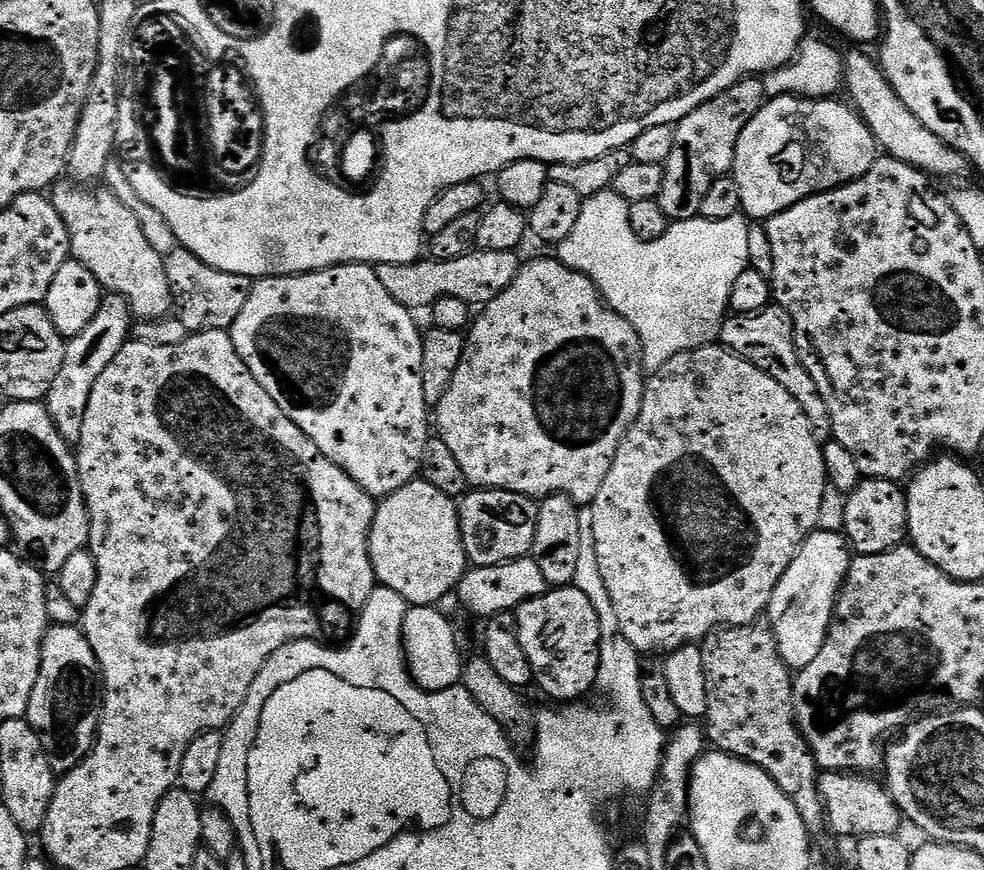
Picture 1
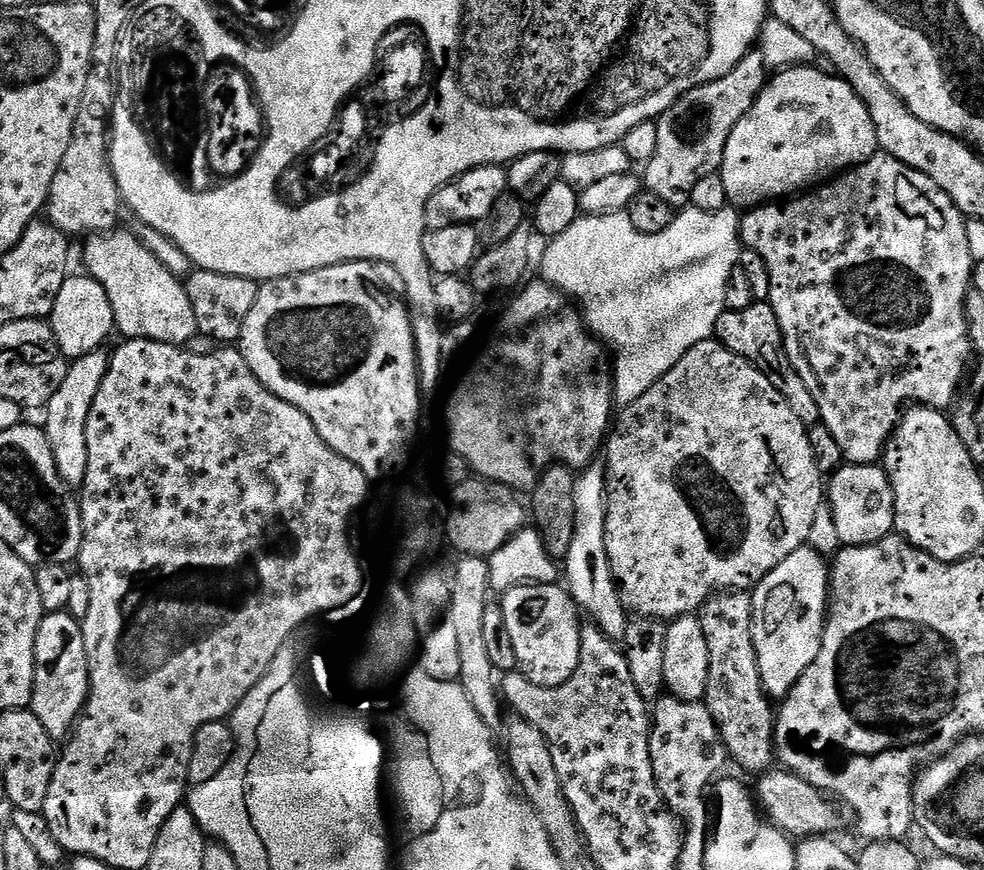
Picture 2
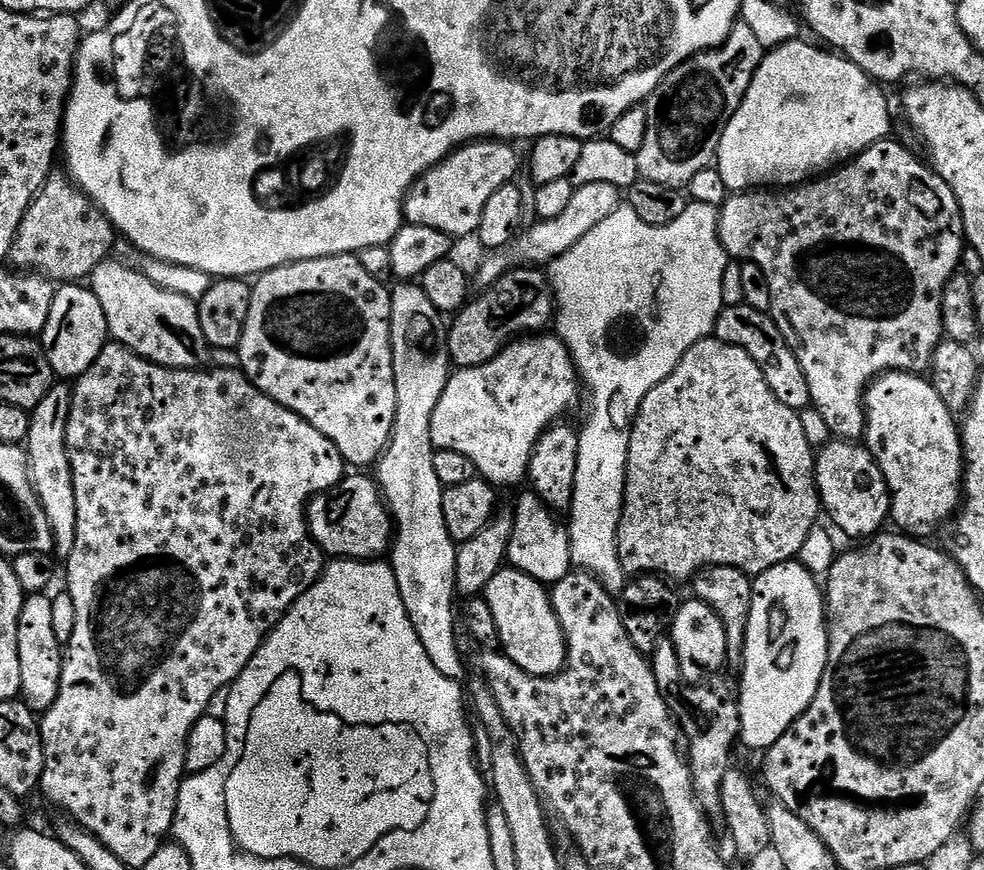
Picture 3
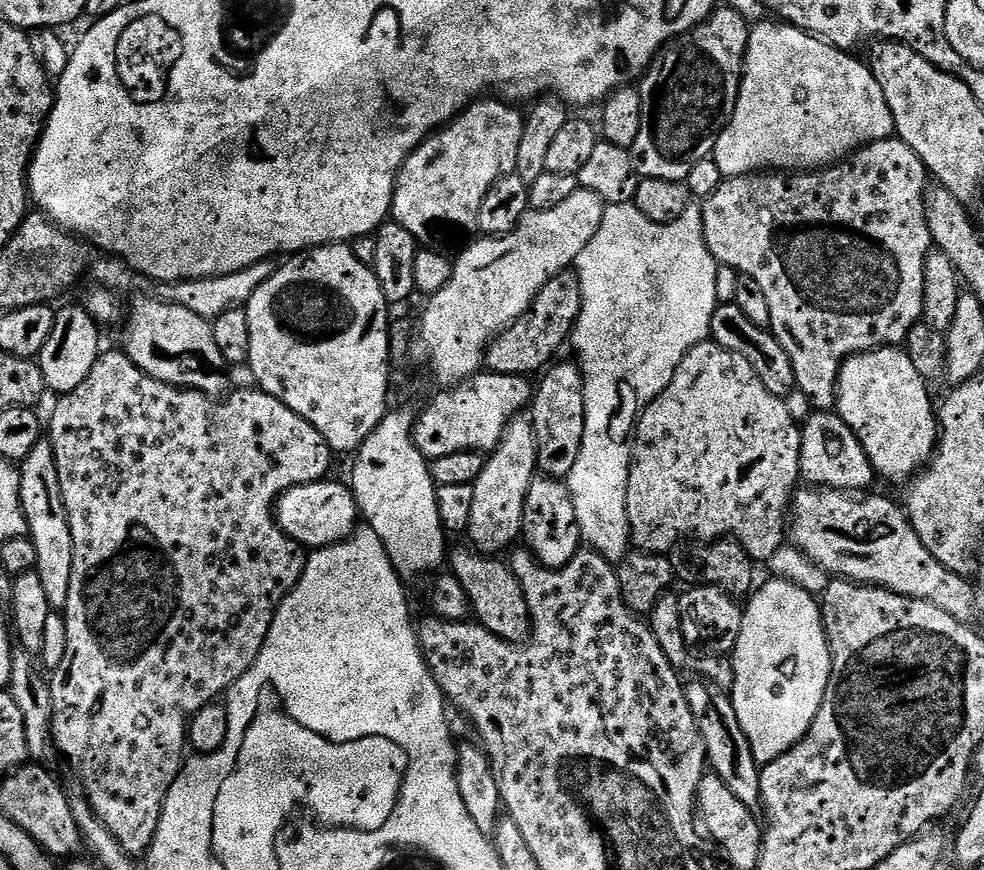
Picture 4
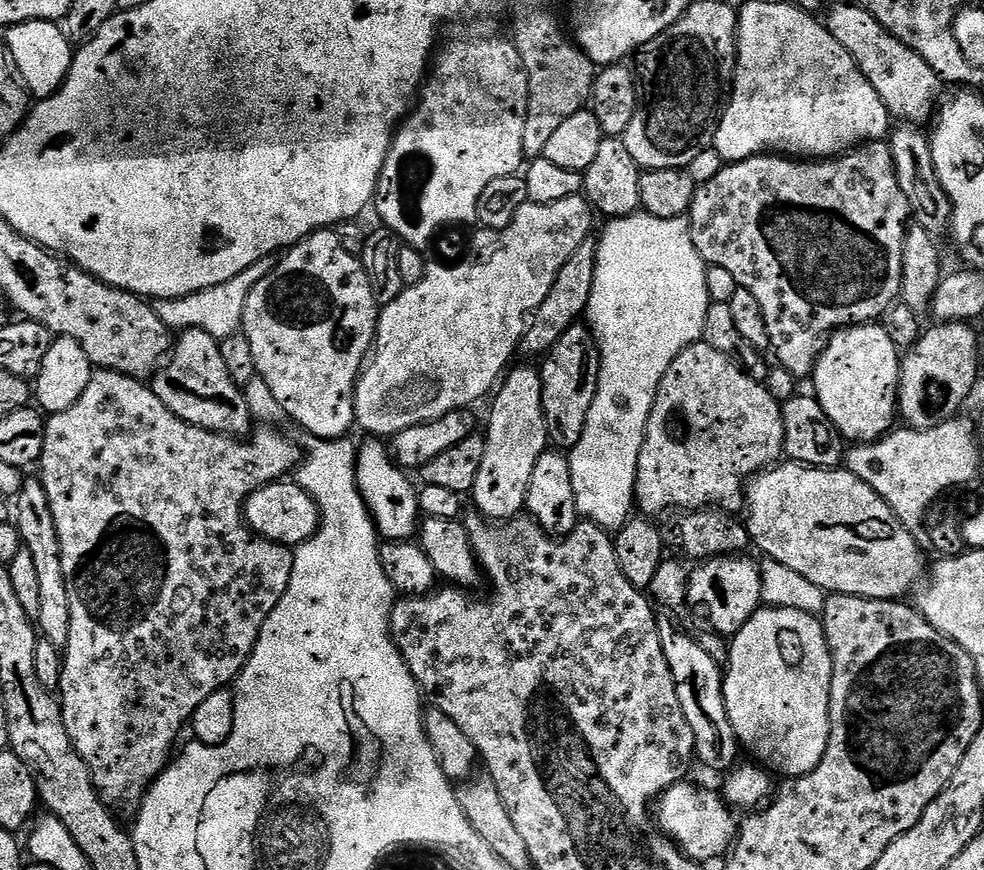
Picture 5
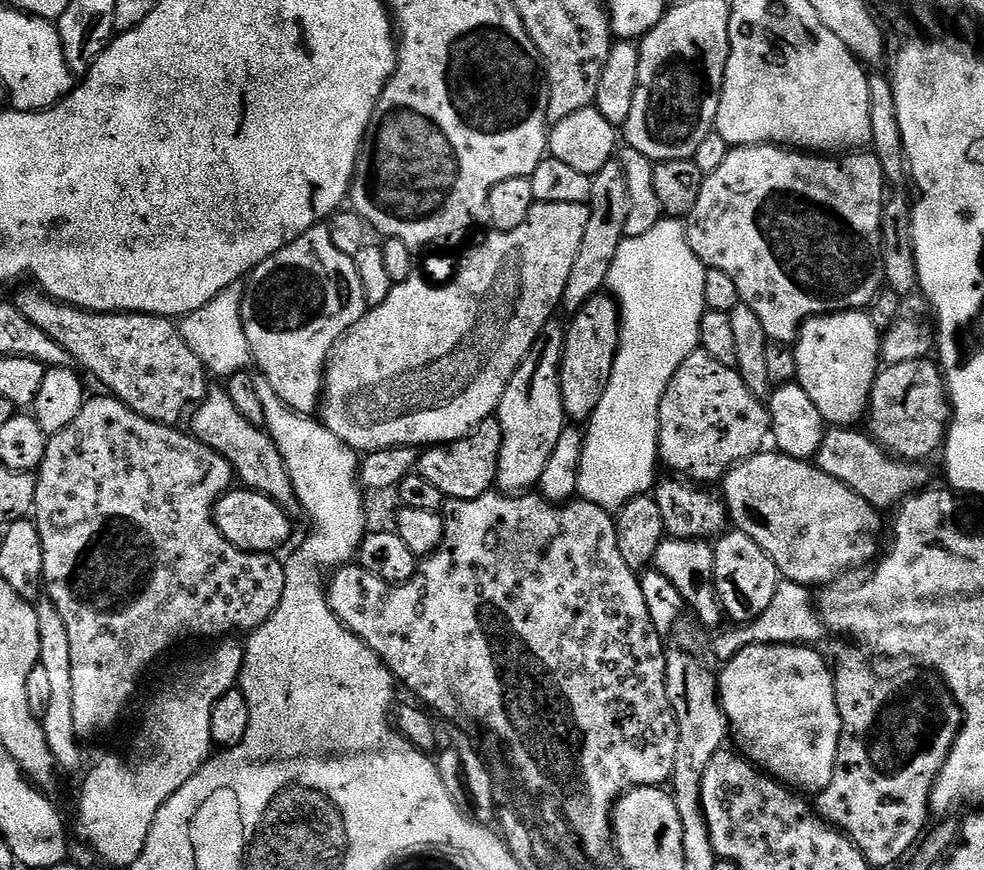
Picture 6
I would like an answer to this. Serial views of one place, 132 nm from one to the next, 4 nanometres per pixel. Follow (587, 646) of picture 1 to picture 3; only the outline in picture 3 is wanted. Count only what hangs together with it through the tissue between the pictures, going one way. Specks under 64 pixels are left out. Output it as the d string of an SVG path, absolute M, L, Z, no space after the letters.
M505 566L490 578L490 586L486 586L482 598L490 606L490 614L494 614L503 655L531 676L557 676L564 669L568 657L566 638L545 585L516 568Z

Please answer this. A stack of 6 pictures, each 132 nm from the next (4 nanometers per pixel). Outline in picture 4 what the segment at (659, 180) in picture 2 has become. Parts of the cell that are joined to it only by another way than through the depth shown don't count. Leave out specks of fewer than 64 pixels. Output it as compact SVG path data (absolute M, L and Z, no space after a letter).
M717 7L697 28L679 37L663 53L664 60L663 56L657 59L644 73L638 84L642 98L642 126L630 149L636 172L641 178L649 176L687 181L690 170L694 170L698 162L711 157L722 130L734 114L734 106L740 93L740 78L744 74L749 31L750 22L742 18L738 10Z

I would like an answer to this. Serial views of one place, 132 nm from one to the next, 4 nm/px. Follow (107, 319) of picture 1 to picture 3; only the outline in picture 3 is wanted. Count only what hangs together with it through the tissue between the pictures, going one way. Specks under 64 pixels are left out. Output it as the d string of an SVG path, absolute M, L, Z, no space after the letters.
M53 383L52 389L30 412L30 430L26 441L30 482L42 502L42 510L50 518L50 526L56 535L55 555L67 558L74 550L74 538L78 526L78 506L74 502L74 478L70 470L70 454L66 446L66 422L70 420L72 388L67 383Z

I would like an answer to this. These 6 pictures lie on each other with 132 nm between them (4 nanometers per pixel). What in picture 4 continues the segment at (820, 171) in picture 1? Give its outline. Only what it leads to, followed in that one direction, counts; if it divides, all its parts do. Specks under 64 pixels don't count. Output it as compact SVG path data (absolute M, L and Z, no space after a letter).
M768 18L757 23L748 34L748 49L744 59L744 74L740 78L740 93L734 106L734 114L727 126L722 130L722 134L716 143L716 149L711 154L711 159L716 161L718 170L724 177L729 176L751 176L763 173L765 170L779 170L784 174L799 174L802 172L814 172L830 168L834 164L849 157L854 152L865 148L867 144L873 144L879 140L887 140L896 131L894 118L890 114L890 106L886 106L886 94L882 94L882 86L878 86L878 78L874 78L871 67L860 60L852 57L851 51L843 48L835 48L832 44L827 44L810 33L795 28L787 22L777 22Z

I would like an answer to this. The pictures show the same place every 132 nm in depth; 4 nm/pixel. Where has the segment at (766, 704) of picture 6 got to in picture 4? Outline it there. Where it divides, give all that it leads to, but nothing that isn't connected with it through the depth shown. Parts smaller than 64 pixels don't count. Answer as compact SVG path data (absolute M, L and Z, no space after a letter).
M769 579L751 593L748 608L746 604L743 609L742 630L730 656L730 695L734 714L738 714L744 732L793 732L793 737L799 738L808 733L822 706L832 673L832 647L828 644L828 633L824 631L824 617L817 597L789 581Z

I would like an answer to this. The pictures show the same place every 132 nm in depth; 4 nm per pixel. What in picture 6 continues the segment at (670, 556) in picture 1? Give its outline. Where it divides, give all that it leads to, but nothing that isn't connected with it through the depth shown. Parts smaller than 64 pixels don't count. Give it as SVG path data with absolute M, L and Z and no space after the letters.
M697 350L689 354L678 366L672 381L666 386L666 394L660 403L660 442L658 445L658 456L661 461L664 460L672 468L677 468L679 475L684 478L691 478L696 482L708 482L704 480L719 481L727 473L728 469L733 467L737 462L748 459L749 456L756 455L765 447L764 439L769 439L772 431L772 420L768 417L768 409L765 401L761 397L755 396L749 389L743 378L740 377L739 371L731 363L719 360L710 355L709 352Z

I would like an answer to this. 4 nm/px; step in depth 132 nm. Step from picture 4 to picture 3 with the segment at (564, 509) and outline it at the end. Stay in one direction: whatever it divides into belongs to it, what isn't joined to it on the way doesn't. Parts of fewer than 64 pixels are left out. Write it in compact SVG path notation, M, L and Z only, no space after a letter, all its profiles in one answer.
M528 490L526 494L517 502L514 507L514 519L512 522L512 533L508 543L507 563L516 568L522 574L532 576L539 584L551 586L557 584L562 578L566 578L568 573L573 571L574 565L570 554L570 542L568 541L568 529L562 526L562 520L551 508L545 506L542 498L538 498L535 492Z

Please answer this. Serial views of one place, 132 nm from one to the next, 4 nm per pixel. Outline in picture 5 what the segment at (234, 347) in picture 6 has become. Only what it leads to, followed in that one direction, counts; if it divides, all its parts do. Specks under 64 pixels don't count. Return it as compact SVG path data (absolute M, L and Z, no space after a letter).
M267 256L265 260L254 262L250 270L242 270L242 274L230 278L230 282L218 282L218 286L210 286L201 292L195 292L182 298L166 298L155 301L154 307L158 318L162 318L164 325L169 330L183 330L193 328L194 330L206 330L218 341L225 340L237 335L244 323L244 311L246 310L246 298L250 298L250 290L266 278L276 269L276 256Z

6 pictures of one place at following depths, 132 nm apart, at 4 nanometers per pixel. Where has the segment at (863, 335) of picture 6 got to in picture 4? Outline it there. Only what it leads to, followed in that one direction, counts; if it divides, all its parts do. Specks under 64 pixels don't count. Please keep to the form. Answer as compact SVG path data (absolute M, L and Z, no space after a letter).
M900 346L859 352L841 366L836 379L835 411L862 442L862 450L866 450L866 458L870 458L872 471L879 479L881 476L903 483L927 465L936 452L936 441L940 439L938 408L932 405L928 388L929 381L914 370L914 362Z

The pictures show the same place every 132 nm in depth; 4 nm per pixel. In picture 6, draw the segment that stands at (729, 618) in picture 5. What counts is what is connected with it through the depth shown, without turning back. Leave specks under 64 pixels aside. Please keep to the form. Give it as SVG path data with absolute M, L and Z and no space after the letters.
M728 530L715 541L716 594L720 607L737 625L747 625L767 610L782 581L780 567L758 541L746 532Z

